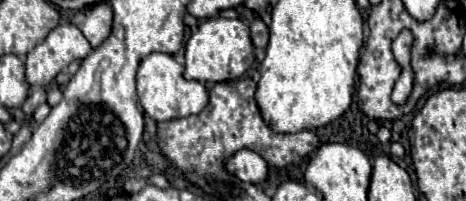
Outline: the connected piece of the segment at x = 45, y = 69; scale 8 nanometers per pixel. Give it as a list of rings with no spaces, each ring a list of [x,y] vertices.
[[[58,24],[44,42],[26,58],[26,80],[30,86],[46,86],[74,60],[84,60],[92,52],[90,42],[74,24]]]

